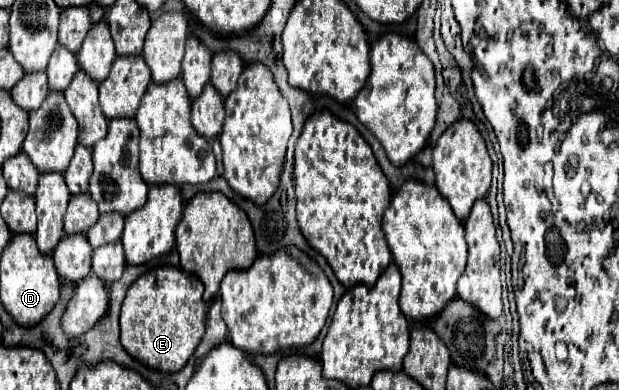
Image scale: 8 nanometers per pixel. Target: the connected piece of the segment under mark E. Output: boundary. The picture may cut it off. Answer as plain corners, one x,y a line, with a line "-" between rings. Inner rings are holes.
159,265
141,275
129,287
121,307
121,345
125,351
145,365
175,373
195,353
205,333
207,305
203,301
203,283
197,275
179,267

